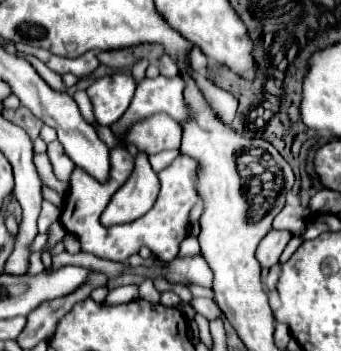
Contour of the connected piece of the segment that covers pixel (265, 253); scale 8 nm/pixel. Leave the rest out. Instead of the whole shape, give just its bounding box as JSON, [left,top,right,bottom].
[257,230,291,268]

